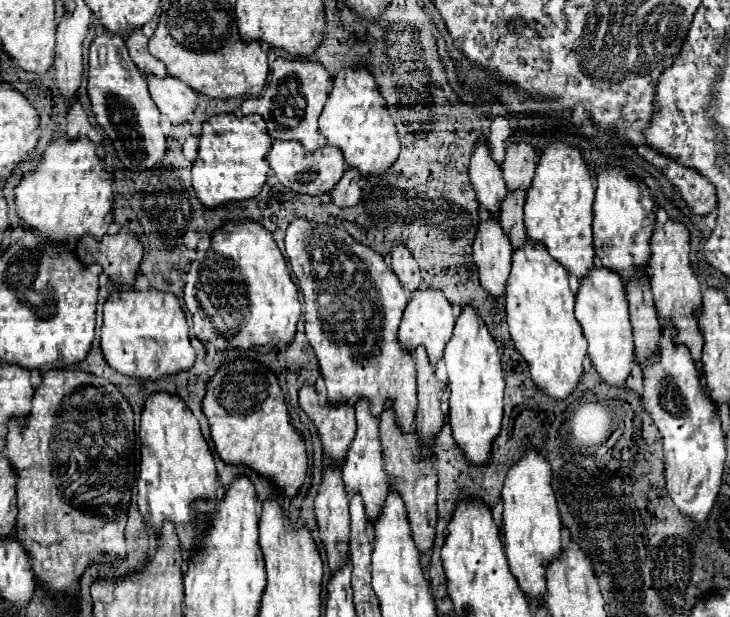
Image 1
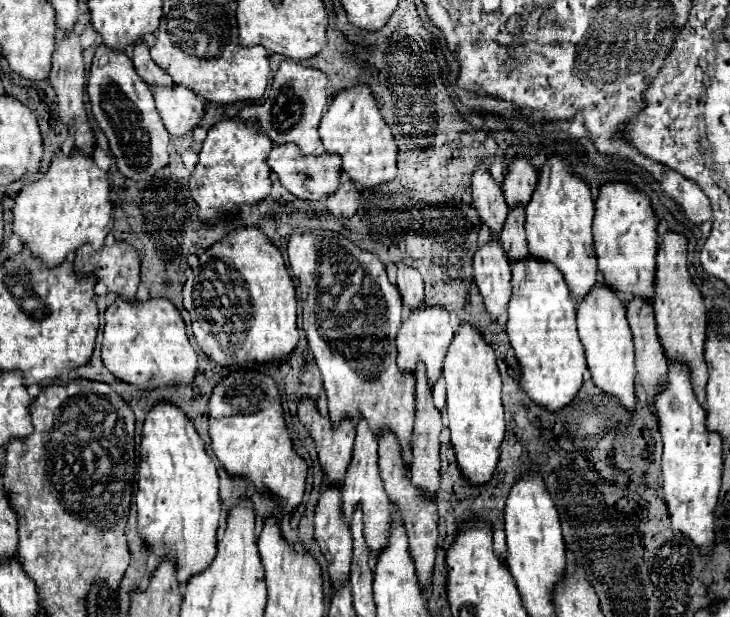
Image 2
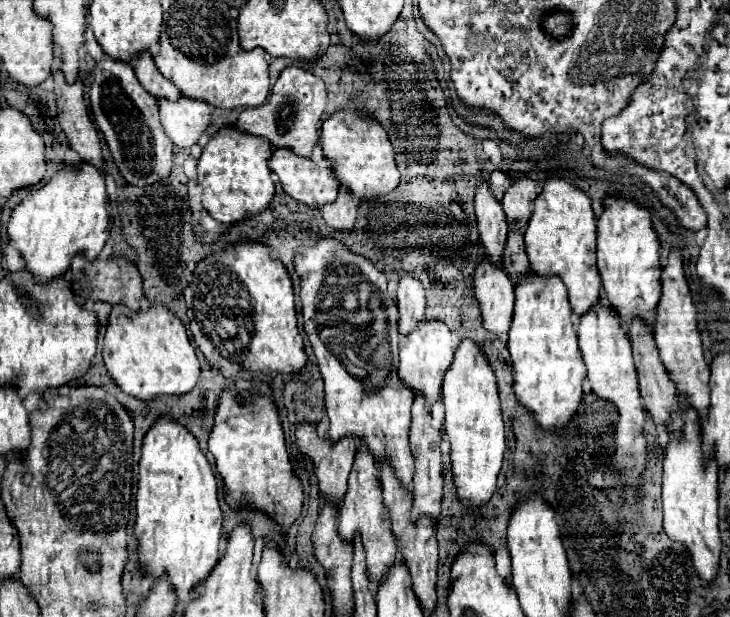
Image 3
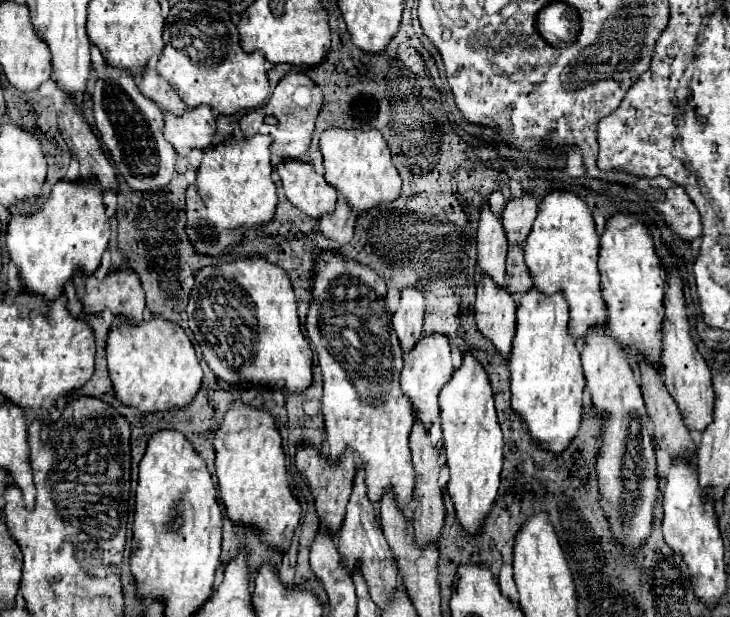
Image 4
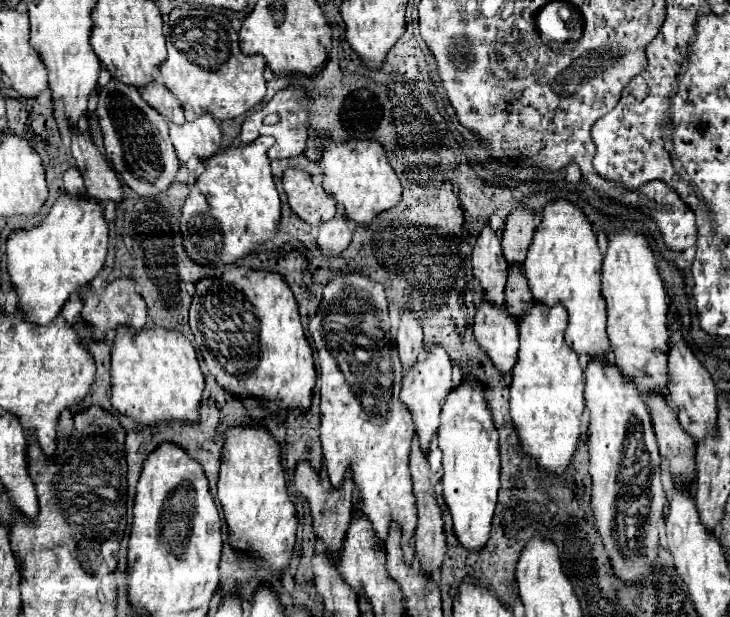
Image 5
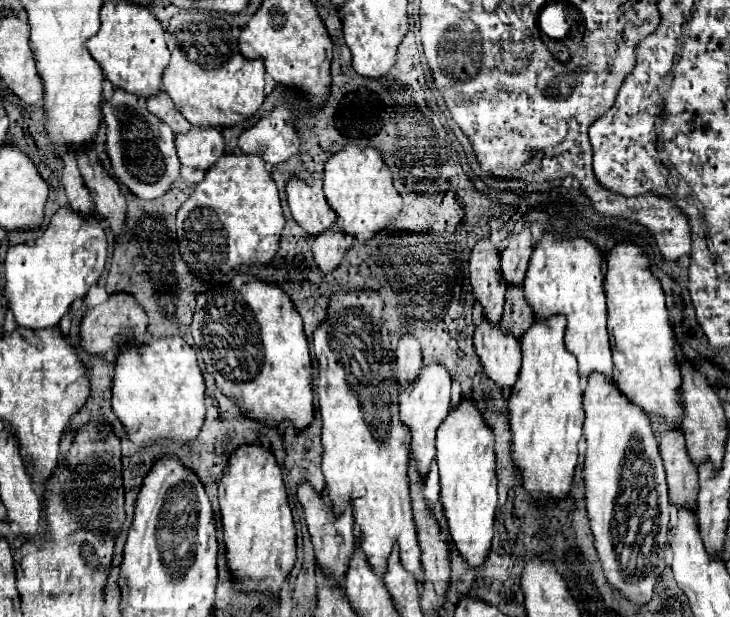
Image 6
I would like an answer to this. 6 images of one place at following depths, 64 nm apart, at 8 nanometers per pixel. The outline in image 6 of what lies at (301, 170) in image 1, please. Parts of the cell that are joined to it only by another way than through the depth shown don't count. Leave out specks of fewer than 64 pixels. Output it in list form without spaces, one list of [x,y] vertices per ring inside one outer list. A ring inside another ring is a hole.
[[[290,176],[290,180],[286,182],[286,196],[288,196],[288,204],[294,220],[310,236],[328,232],[334,226],[336,212],[328,208],[328,202],[324,200],[322,194],[316,194],[298,176]]]

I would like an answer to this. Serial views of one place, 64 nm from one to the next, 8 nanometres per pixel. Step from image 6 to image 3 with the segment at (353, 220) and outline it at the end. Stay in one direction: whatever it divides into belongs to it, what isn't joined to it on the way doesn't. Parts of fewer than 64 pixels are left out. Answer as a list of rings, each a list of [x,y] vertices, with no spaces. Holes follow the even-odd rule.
[[[352,108],[334,112],[322,122],[320,144],[324,156],[334,160],[334,174],[338,182],[348,186],[360,200],[386,194],[398,186],[400,172],[394,162],[394,146],[388,138],[388,132],[384,132],[382,124],[378,124],[378,120],[372,120],[372,116],[356,116]]]

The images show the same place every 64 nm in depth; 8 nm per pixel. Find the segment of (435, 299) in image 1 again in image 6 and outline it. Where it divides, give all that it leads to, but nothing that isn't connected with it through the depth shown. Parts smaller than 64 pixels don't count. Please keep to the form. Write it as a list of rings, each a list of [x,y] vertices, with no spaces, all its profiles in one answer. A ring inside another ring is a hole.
[[[440,362],[422,366],[418,372],[418,378],[412,380],[412,384],[408,384],[408,388],[404,388],[400,392],[400,418],[412,432],[410,458],[416,460],[422,476],[428,474],[430,462],[436,456],[434,438],[436,438],[436,430],[438,430],[440,422],[448,414],[448,408],[450,408],[450,374],[448,374],[448,368]]]

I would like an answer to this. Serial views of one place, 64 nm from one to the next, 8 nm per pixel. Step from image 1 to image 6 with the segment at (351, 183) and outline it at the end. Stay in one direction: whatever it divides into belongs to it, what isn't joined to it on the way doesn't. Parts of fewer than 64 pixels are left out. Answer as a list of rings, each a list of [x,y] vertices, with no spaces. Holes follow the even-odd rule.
[[[332,230],[332,232],[324,232],[324,236],[316,236],[312,244],[312,252],[318,268],[322,272],[334,270],[340,264],[346,250],[350,248],[350,244],[352,244],[352,236],[344,236],[344,232],[340,230]]]

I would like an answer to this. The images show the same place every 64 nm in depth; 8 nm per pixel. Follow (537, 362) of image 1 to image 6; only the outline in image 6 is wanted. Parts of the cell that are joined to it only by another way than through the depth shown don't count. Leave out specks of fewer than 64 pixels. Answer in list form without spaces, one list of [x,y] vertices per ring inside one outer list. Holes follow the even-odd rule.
[[[564,316],[534,318],[532,328],[522,336],[522,368],[508,398],[512,458],[520,468],[524,486],[536,500],[564,498],[570,492],[578,464],[578,440],[582,436],[584,406],[576,356],[564,348]]]

